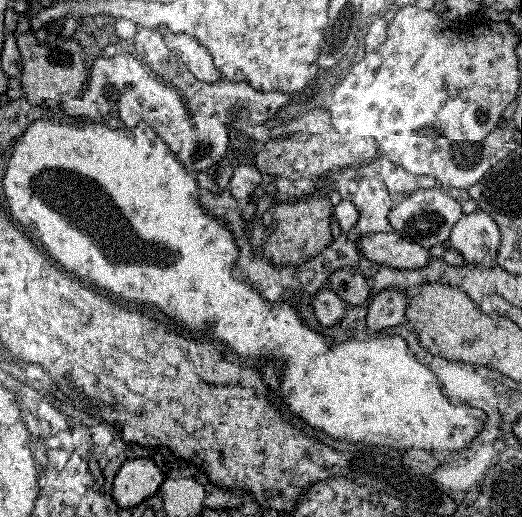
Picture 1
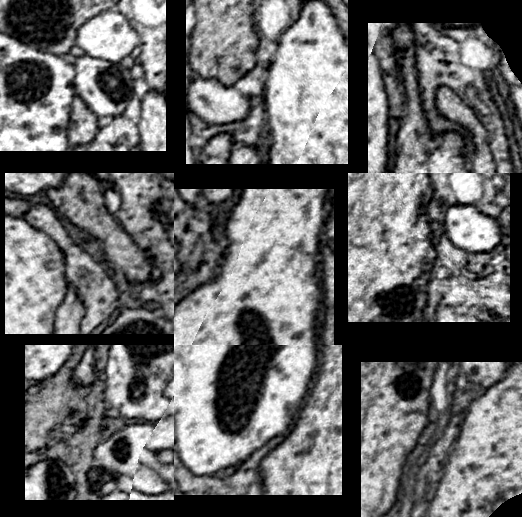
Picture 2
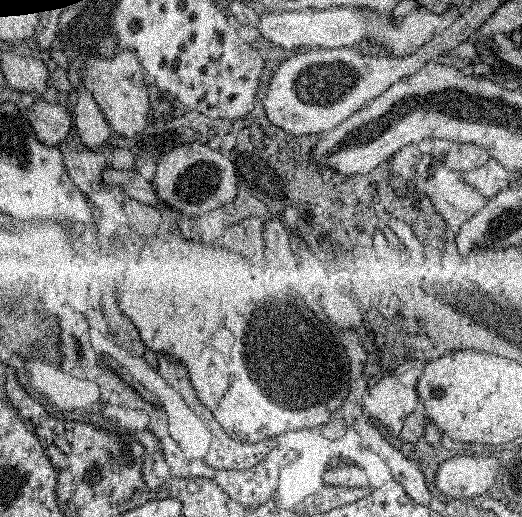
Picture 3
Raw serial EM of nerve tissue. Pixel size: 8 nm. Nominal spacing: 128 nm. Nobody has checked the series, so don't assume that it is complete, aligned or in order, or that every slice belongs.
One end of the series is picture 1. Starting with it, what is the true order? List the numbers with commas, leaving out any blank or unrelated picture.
1, 2, 3

